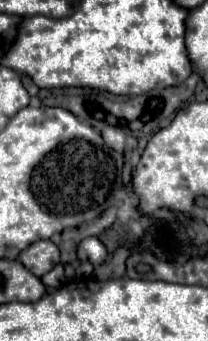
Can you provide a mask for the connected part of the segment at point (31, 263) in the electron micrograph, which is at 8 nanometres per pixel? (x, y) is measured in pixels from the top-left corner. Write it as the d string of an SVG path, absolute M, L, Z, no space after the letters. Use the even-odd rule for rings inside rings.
M38 240L30 244L26 250L22 250L18 254L18 260L28 270L32 270L32 274L42 278L46 272L50 272L60 262L60 252L56 244L52 244L50 240Z

